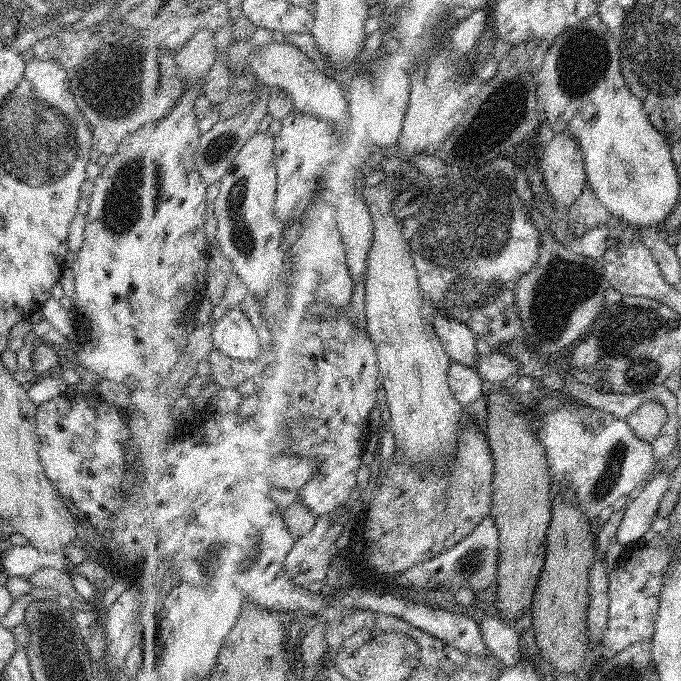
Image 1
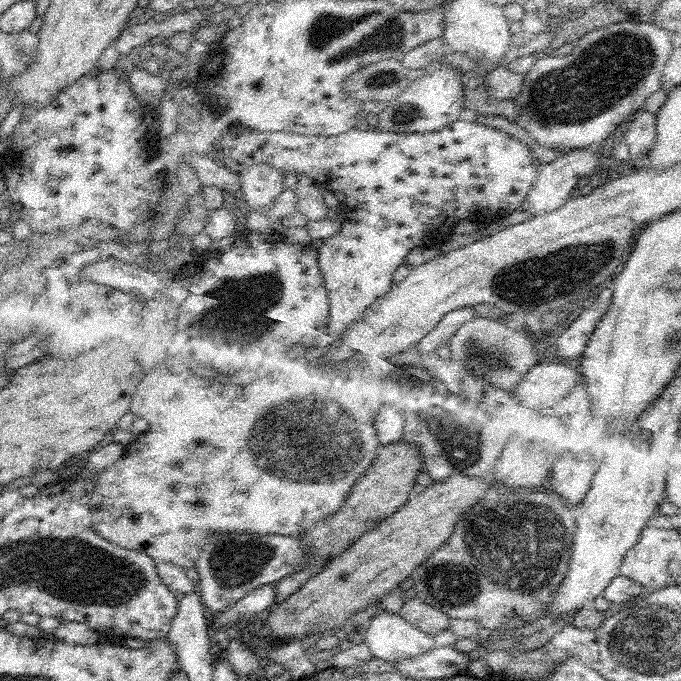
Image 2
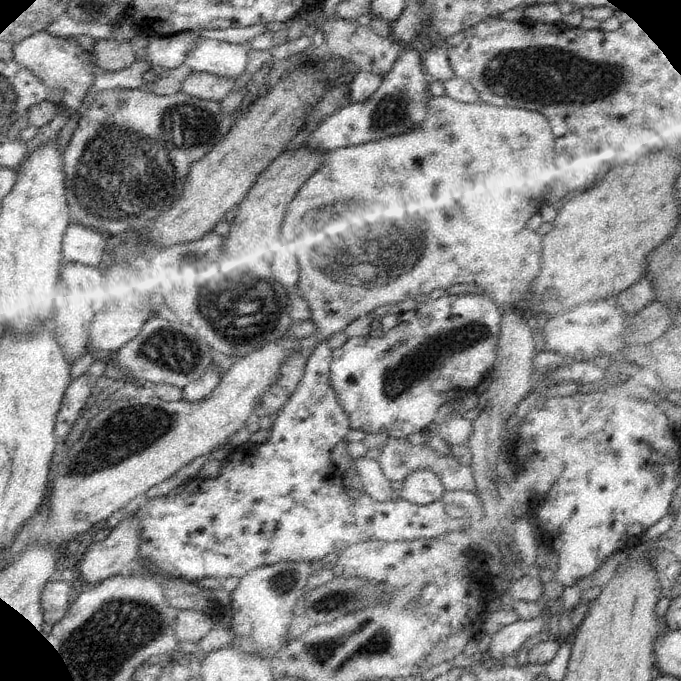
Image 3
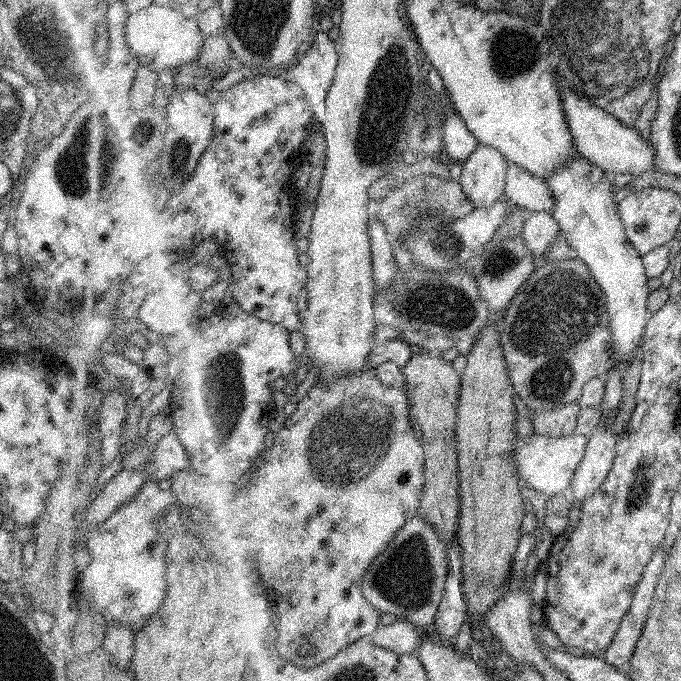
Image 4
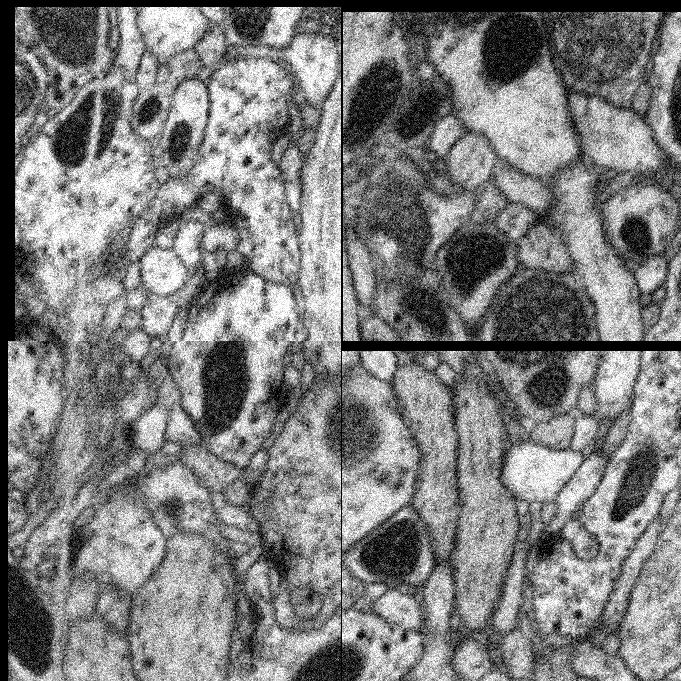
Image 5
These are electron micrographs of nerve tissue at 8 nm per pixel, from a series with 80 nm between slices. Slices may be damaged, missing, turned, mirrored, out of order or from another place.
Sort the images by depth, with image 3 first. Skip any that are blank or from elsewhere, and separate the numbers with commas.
3, 2, 4, 5, 1

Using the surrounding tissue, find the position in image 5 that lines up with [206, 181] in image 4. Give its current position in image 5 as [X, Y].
[204, 151]

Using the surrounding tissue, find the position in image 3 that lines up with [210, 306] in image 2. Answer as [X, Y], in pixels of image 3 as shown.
[468, 357]

